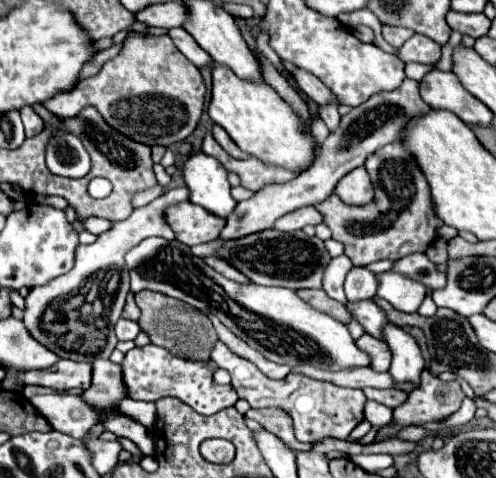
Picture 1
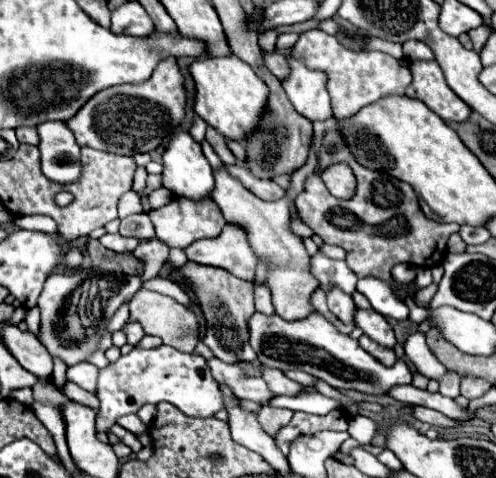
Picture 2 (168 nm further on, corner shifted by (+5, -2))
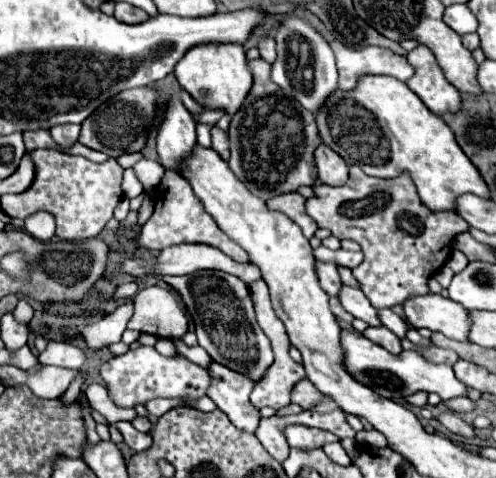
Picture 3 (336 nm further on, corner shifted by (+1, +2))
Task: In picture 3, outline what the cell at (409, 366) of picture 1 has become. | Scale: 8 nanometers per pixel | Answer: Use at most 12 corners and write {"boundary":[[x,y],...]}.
{"boundary":[[345,286],[343,308],[369,326],[381,326],[377,308],[367,296]]}

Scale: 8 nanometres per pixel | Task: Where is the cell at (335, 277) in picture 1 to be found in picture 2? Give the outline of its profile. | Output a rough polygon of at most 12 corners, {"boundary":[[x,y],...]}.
{"boundary":[[321,252],[311,256],[311,272],[323,290],[337,284],[347,294],[357,276],[343,260]]}

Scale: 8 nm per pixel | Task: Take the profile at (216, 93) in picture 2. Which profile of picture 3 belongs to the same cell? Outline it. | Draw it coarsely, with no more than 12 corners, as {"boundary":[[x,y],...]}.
{"boundary":[[205,44],[175,68],[185,92],[229,116],[253,88],[241,44]]}

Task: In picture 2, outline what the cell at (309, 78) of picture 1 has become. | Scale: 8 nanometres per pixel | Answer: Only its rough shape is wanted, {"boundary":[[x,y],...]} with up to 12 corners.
{"boundary":[[263,52],[263,62],[279,80],[289,74],[281,52]]}

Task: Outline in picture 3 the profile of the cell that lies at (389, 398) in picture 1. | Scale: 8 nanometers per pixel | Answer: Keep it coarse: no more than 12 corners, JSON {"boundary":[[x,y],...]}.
{"boundary":[[441,412],[439,420],[447,430],[465,438],[475,436],[467,422],[453,412]]}

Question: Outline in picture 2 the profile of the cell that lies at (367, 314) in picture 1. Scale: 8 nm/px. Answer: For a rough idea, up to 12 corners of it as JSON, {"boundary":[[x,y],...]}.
{"boundary":[[329,288],[327,304],[343,324],[353,324],[349,294]]}

